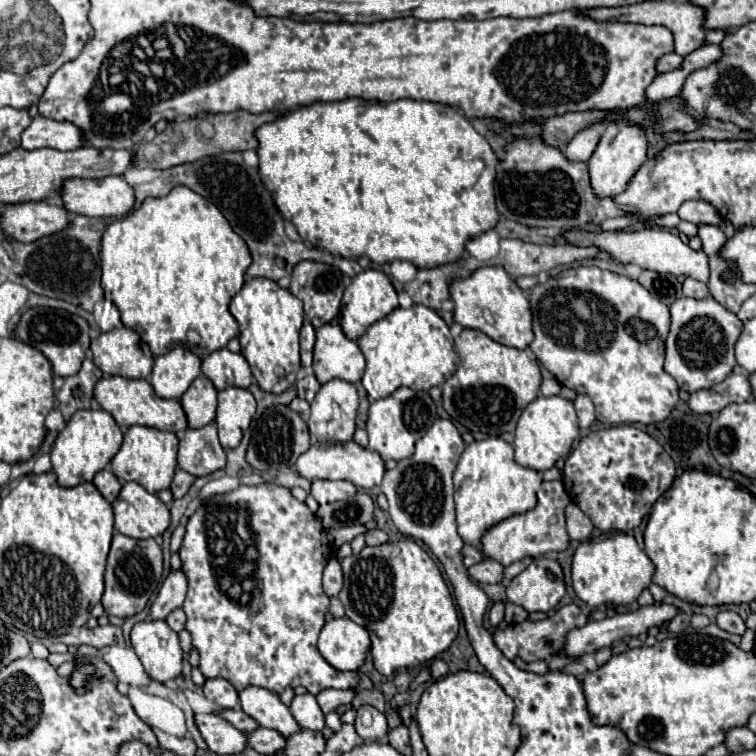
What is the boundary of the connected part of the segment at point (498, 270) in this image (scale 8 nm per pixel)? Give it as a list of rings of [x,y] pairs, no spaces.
[[[482,266],[468,278],[454,278],[450,282],[450,298],[454,302],[454,322],[458,322],[462,328],[480,330],[492,340],[520,350],[528,348],[528,344],[534,340],[530,304],[502,266]]]

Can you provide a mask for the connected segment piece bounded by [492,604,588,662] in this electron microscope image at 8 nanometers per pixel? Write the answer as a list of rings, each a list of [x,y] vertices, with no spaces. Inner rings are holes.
[[[566,604],[566,606],[562,606],[560,610],[556,610],[554,614],[550,614],[550,616],[544,618],[544,620],[538,620],[538,622],[524,620],[522,624],[512,624],[512,626],[508,626],[506,630],[496,628],[494,634],[492,634],[492,638],[494,638],[496,646],[500,648],[500,652],[502,652],[508,660],[514,660],[514,658],[522,658],[524,662],[548,660],[548,658],[552,658],[552,656],[560,650],[566,632],[572,630],[572,628],[584,626],[586,622],[588,622],[588,618],[582,614],[582,610],[580,610],[576,604]]]

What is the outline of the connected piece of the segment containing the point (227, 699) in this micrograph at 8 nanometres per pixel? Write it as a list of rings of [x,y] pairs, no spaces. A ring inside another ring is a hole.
[[[208,678],[202,686],[202,692],[206,698],[220,704],[222,708],[236,708],[238,706],[236,688],[224,678]]]

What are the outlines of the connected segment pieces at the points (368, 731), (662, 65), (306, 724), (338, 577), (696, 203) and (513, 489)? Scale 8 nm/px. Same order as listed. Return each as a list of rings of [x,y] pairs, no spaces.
[[[360,706],[358,714],[356,714],[356,724],[354,724],[356,732],[364,738],[364,740],[376,740],[386,736],[388,726],[386,726],[386,716],[382,712],[378,712],[374,706]]]
[[[672,52],[672,54],[664,54],[664,56],[658,60],[656,70],[658,70],[658,72],[668,72],[668,70],[680,68],[680,64],[682,64],[682,56],[678,56],[676,52]]]
[[[312,694],[294,696],[290,704],[290,712],[302,728],[310,728],[314,732],[320,732],[324,728],[324,712],[320,710],[316,696]]]
[[[334,554],[328,566],[324,568],[324,592],[326,596],[338,596],[342,590],[342,566],[340,556]]]
[[[690,200],[690,202],[684,202],[678,210],[678,216],[682,220],[688,220],[688,222],[694,222],[694,224],[714,224],[714,226],[720,226],[722,224],[722,216],[720,212],[710,204],[710,202],[704,202],[704,200]]]
[[[486,438],[464,448],[454,472],[454,502],[458,534],[464,542],[480,548],[480,536],[494,524],[536,506],[536,492],[542,478],[536,470],[524,468],[514,460],[514,448],[500,438]]]

